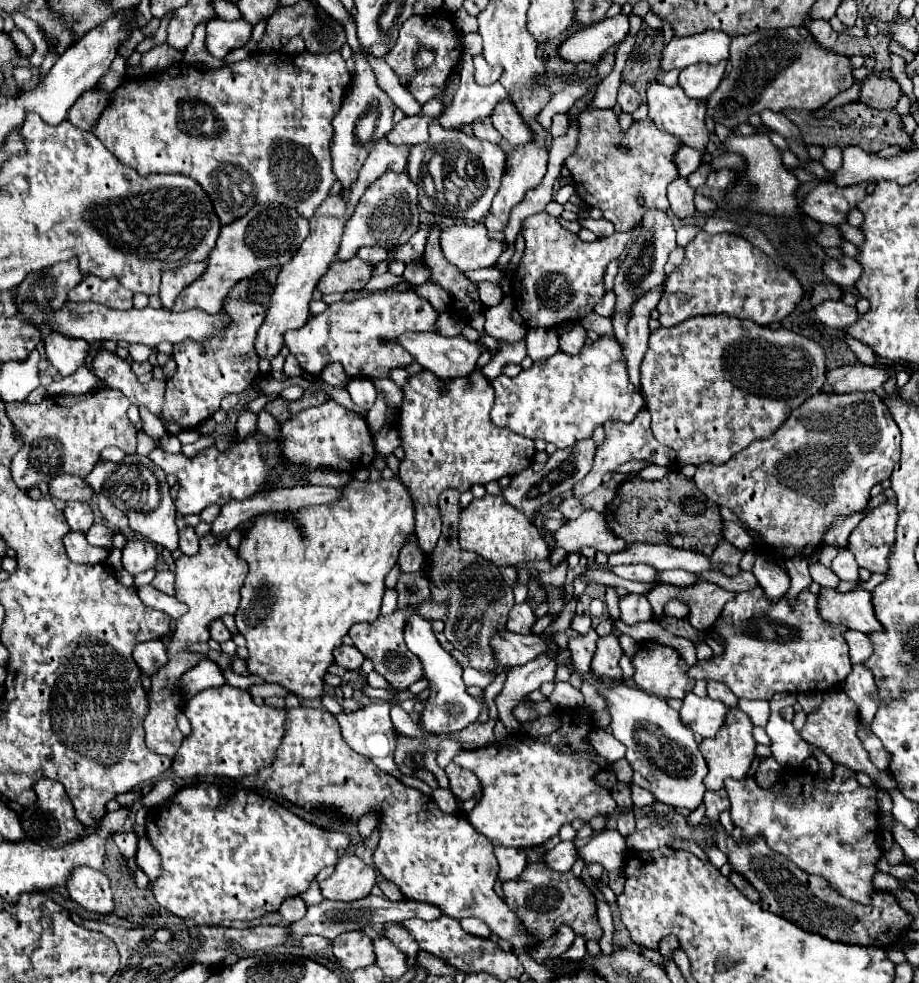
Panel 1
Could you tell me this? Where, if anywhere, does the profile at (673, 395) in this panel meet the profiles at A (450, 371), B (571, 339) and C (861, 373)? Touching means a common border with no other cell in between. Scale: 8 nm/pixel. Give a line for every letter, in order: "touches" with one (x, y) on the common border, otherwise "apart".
A: apart
B: apart
C: touches (824, 380)

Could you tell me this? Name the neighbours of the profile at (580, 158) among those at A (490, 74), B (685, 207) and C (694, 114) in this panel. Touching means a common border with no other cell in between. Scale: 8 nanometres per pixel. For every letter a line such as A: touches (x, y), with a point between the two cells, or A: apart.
A: apart
B: touches (667, 196)
C: touches (663, 130)

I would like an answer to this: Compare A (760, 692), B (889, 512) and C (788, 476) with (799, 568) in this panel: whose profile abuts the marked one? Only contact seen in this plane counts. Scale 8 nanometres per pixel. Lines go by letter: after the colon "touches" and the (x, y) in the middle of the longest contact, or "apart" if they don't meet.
A: touches (797, 594)
B: apart
C: touches (798, 556)

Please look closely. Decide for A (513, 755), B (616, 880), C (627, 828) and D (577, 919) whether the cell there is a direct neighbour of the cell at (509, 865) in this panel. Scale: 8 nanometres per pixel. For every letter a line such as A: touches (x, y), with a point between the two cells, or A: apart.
A: touches (509, 847)
B: apart
C: apart
D: touches (522, 871)

